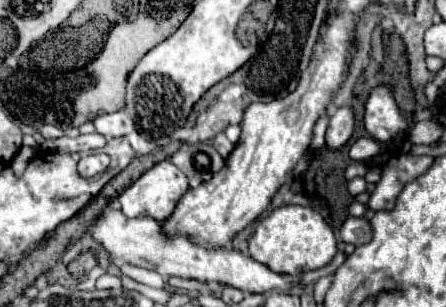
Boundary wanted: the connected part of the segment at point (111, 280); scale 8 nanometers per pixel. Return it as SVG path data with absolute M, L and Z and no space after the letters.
M104 273L98 281L96 281L96 289L118 289L120 287L120 279L114 275Z

